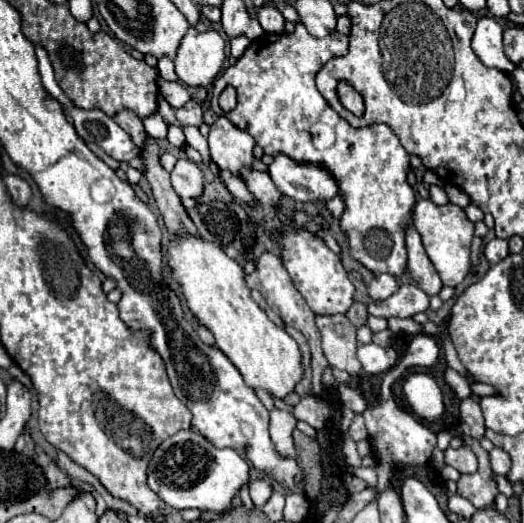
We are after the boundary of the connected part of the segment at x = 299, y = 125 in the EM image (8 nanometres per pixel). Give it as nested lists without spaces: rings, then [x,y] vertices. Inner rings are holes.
[[[301,22],[295,24],[295,30],[291,34],[263,34],[257,40],[253,40],[247,52],[215,80],[213,94],[211,94],[211,110],[217,116],[221,116],[219,94],[223,92],[225,86],[233,86],[237,90],[237,106],[225,116],[239,130],[251,134],[267,156],[285,154],[295,162],[317,164],[325,168],[335,178],[339,196],[343,196],[345,202],[345,212],[339,218],[339,228],[347,238],[349,254],[373,274],[387,272],[393,276],[401,276],[407,266],[405,230],[413,226],[411,214],[415,206],[415,192],[407,182],[409,154],[403,150],[399,138],[387,124],[353,128],[327,104],[327,100],[321,96],[321,92],[315,86],[315,72],[319,72],[331,58],[345,56],[347,50],[349,50],[347,36],[339,32],[331,32],[325,38],[315,38],[307,32],[307,28]],[[321,128],[329,128],[329,132],[333,132],[333,144],[329,144],[329,138],[323,140],[325,134]]]

